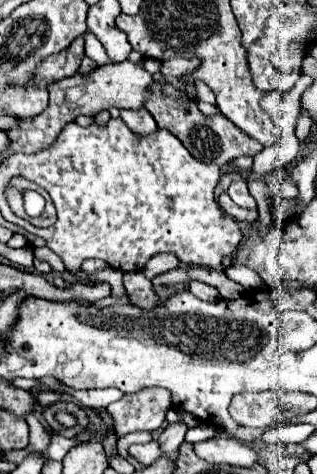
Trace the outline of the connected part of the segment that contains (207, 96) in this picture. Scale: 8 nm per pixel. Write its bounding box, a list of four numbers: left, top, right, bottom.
[195,80,216,105]

